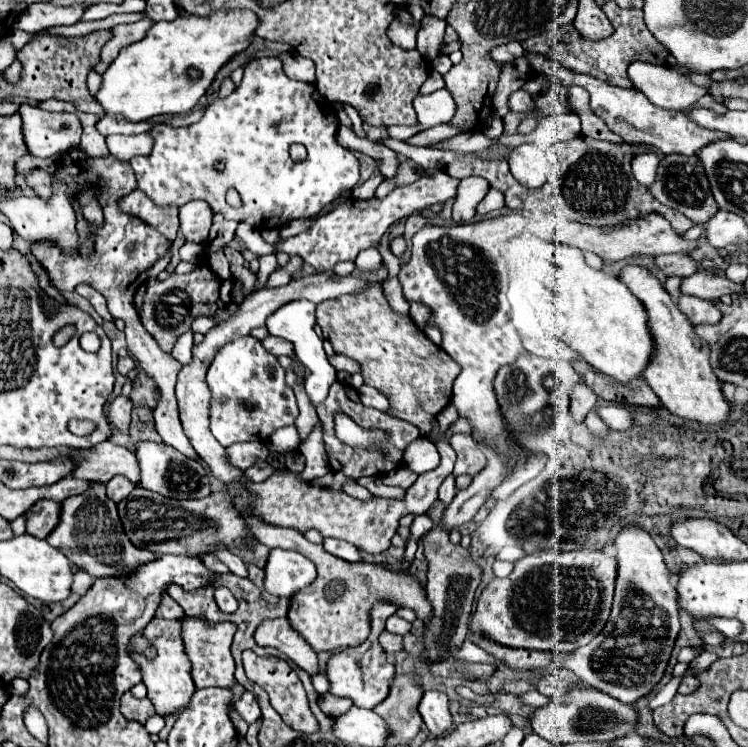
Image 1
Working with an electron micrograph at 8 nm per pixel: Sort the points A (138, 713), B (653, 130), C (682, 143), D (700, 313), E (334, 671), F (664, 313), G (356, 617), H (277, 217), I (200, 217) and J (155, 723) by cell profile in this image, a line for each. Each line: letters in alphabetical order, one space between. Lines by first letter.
A
B C
D
E
F
G
H
I
J

